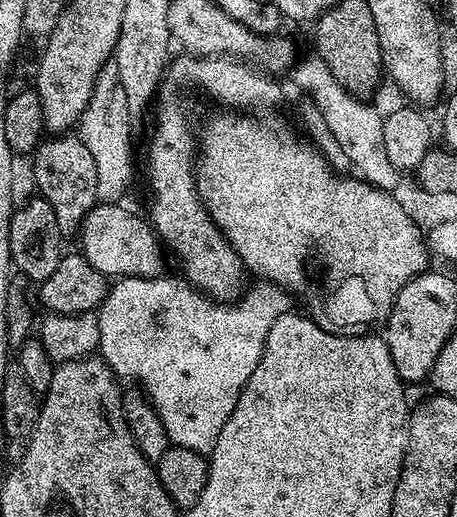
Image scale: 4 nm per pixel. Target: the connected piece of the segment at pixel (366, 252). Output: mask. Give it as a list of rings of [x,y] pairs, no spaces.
[[[228,110],[223,113],[225,116],[216,116],[204,128],[204,137],[198,140],[198,155],[194,160],[194,171],[196,173],[196,192],[200,196],[200,201],[207,210],[212,221],[218,226],[225,238],[230,242],[230,246],[238,254],[240,261],[248,269],[260,276],[261,281],[277,284],[279,288],[295,294],[304,284],[308,272],[304,269],[304,263],[308,260],[308,255],[316,251],[324,259],[324,268],[328,273],[324,276],[324,288],[328,293],[320,300],[320,305],[313,312],[310,312],[311,319],[315,320],[322,330],[326,330],[335,336],[362,336],[377,324],[383,325],[388,319],[394,298],[398,298],[398,290],[406,286],[416,276],[429,271],[430,253],[426,243],[426,236],[422,229],[402,208],[392,196],[391,191],[384,191],[368,184],[361,178],[353,178],[351,175],[341,175],[328,164],[326,158],[320,153],[319,149],[313,146],[307,139],[295,136],[292,132],[287,132],[276,120],[259,120],[256,114],[237,114],[235,111]]]

